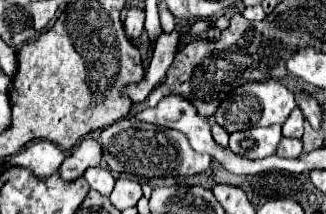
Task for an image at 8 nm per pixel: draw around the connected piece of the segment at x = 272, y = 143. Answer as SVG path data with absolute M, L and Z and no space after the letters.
M270 125L266 129L234 131L230 135L230 151L246 159L262 159L276 151L280 139L282 139L280 125Z

